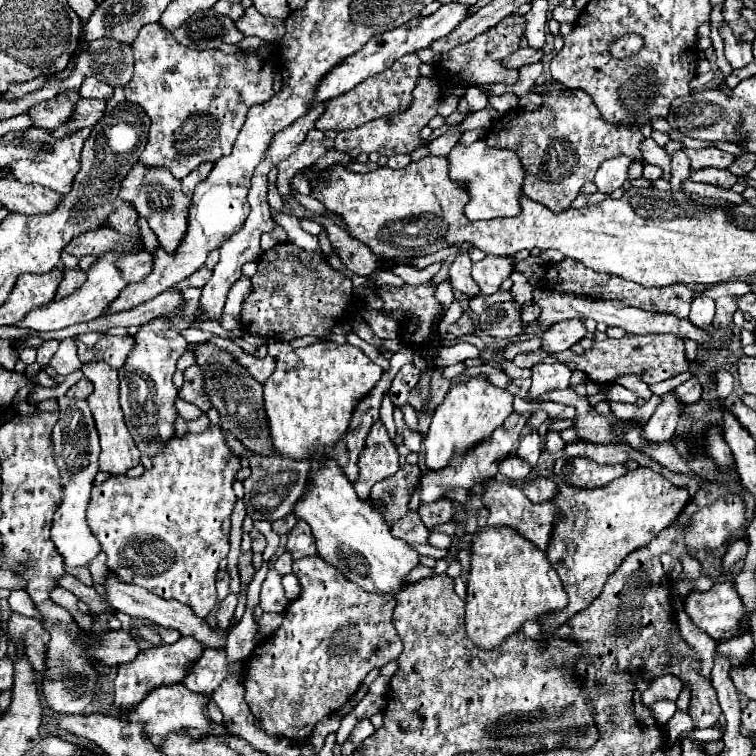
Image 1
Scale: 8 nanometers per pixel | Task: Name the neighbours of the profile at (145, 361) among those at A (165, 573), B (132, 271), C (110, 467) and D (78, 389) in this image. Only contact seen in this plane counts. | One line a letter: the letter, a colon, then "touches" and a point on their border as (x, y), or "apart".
A: touches (164, 447)
B: apart
C: touches (123, 415)
D: apart

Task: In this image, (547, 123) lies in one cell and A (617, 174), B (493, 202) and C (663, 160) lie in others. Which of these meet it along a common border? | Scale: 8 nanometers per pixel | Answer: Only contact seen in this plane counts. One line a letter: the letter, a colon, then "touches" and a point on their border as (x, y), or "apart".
A: touches (610, 158)
B: touches (516, 156)
C: touches (641, 150)

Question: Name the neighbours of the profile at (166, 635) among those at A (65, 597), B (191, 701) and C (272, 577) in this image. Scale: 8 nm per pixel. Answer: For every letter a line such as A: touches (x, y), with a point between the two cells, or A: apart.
A: apart
B: apart
C: apart

